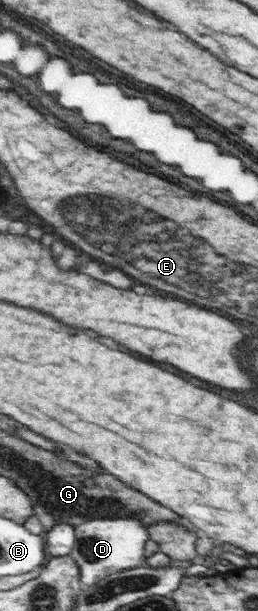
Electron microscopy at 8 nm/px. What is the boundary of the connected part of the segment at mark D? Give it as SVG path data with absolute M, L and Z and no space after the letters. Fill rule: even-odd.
M138 517L100 518L76 526L76 540L70 556L80 567L81 588L95 585L99 580L120 571L141 566L149 536L148 526Z

